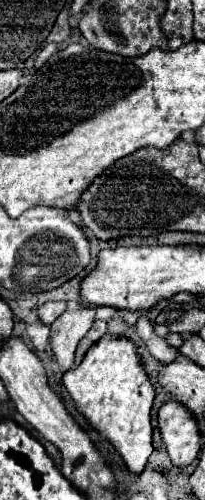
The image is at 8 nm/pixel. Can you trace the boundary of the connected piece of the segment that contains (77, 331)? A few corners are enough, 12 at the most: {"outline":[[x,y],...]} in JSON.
{"outline":[[96,309],[66,311],[50,325],[52,353],[74,367],[76,345]]}

